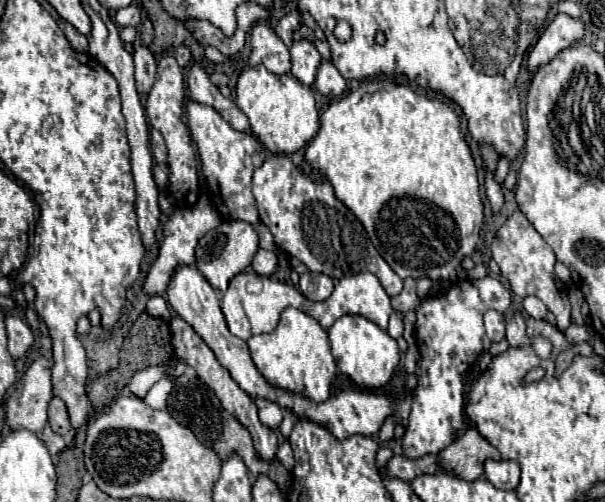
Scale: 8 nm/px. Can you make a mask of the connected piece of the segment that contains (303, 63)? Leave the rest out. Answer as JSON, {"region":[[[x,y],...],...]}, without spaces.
{"region":[[[306,39],[294,41],[294,45],[290,47],[290,55],[292,55],[292,75],[298,77],[304,85],[312,85],[318,65],[322,61],[314,43],[310,43]]]}

